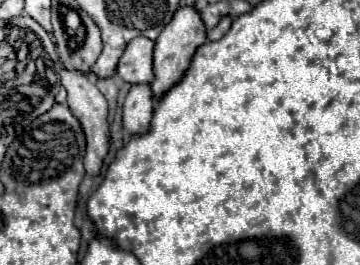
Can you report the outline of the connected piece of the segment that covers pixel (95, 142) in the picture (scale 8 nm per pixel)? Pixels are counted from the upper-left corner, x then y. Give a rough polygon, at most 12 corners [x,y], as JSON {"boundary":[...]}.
{"boundary":[[61,70],[67,106],[87,136],[85,170],[109,150],[107,100],[79,70]]}

